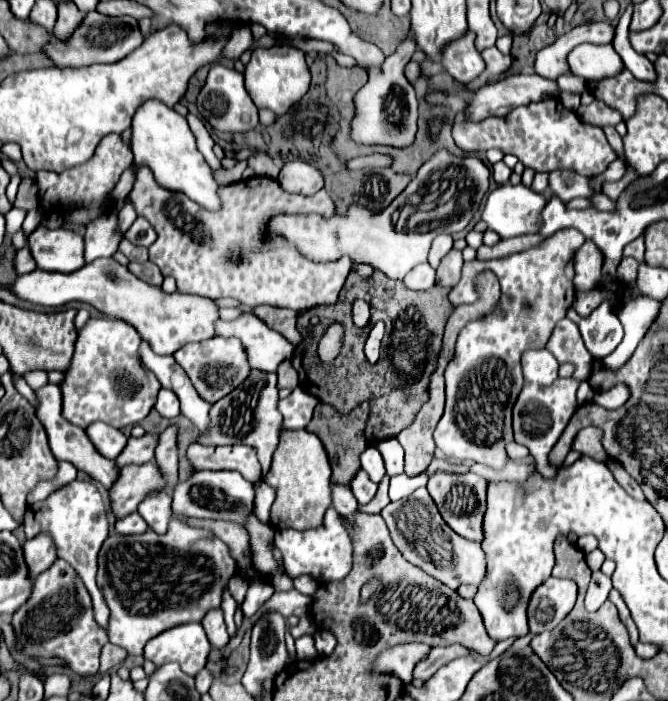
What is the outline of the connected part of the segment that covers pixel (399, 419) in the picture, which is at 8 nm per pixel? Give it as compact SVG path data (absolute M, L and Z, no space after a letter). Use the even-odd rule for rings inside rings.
M374 270L368 278L352 272L348 276L344 292L340 292L338 304L320 306L318 310L322 318L328 314L330 320L340 320L346 324L346 340L342 354L334 362L324 364L316 354L316 342L304 340L304 344L296 348L292 356L292 364L300 376L300 388L316 396L320 402L332 404L340 414L350 414L358 406L358 402L370 400L374 412L366 424L366 440L370 446L376 446L378 442L392 438L392 434L408 428L424 402L428 402L430 376L436 370L436 360L442 348L444 324L454 308L448 300L448 292L448 288L440 286L434 286L426 292L414 292L406 288L400 280L390 280L380 270ZM356 298L364 298L372 308L368 328L354 326L350 318L350 308ZM378 320L386 322L386 336L382 342L380 360L376 364L368 364L362 346L368 338L372 324ZM398 378L402 378L402 384L398 384L396 388L392 384L396 384Z

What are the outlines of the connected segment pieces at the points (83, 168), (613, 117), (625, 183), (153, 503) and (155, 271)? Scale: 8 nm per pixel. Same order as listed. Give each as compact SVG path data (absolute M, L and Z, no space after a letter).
M108 134L100 140L94 156L66 172L48 172L40 170L36 172L36 186L38 186L38 198L40 198L40 210L44 214L52 212L68 212L68 210L90 210L98 208L102 214L114 210L114 198L112 190L118 184L122 172L132 166L132 150L122 144L120 134Z
M594 100L590 106L580 106L578 110L580 110L578 112L580 118L592 126L604 128L604 126L616 126L622 122L622 116L618 112L614 112L614 108L610 110L610 108L606 108L606 104L602 104L598 100Z
M628 168L628 174L622 179L613 182L604 182L604 184L602 184L602 192L604 192L606 196L610 196L612 200L616 200L616 198L620 196L620 192L622 192L624 188L627 188L632 180L636 179L638 179L638 174L636 174L632 168Z
M160 492L160 496L152 496L152 500L144 500L144 504L140 504L138 514L146 520L146 524L154 532L158 532L158 534L168 532L168 522L174 516L172 496L166 494L166 492Z
M130 262L128 264L128 268L132 270L132 272L138 272L140 274L140 278L144 278L148 284L156 284L156 286L160 286L162 284L162 280L164 280L164 276L162 276L162 272L160 272L160 268L154 264L154 262L144 262L144 264L138 264L138 262Z

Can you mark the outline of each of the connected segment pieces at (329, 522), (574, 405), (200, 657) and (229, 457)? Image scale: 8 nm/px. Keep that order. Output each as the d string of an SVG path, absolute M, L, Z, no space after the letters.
M330 508L324 516L324 524L316 530L308 532L296 532L292 528L278 530L276 532L276 548L282 554L284 572L290 578L298 576L312 576L318 584L330 584L336 580L344 580L352 570L352 558L354 558L354 544L352 538L340 518L340 514Z
M572 376L570 378L558 378L548 388L542 388L542 386L536 386L536 384L524 384L524 388L522 388L522 392L516 400L516 408L514 408L516 442L524 444L530 450L530 454L536 460L538 472L546 480L552 480L556 476L558 468L548 464L548 452L558 442L566 424L570 422L570 418L578 410L578 400L576 400L578 386L580 386L580 380L576 380Z
M180 624L154 636L144 648L144 658L156 666L178 662L188 676L196 676L206 666L210 650L212 644L200 624Z
M192 444L188 456L196 470L238 470L248 482L260 480L260 462L252 448L236 446L202 446Z

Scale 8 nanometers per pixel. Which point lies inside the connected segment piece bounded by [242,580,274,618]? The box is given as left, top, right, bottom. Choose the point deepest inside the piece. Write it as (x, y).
(259, 591)

